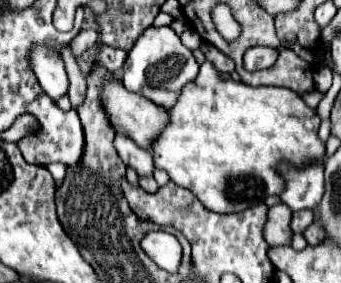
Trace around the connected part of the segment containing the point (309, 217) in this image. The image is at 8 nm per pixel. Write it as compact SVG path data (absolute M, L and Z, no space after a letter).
M306 209L306 211L296 211L296 213L292 215L290 227L292 227L294 233L302 233L312 221L314 221L314 211L310 211L310 209Z

